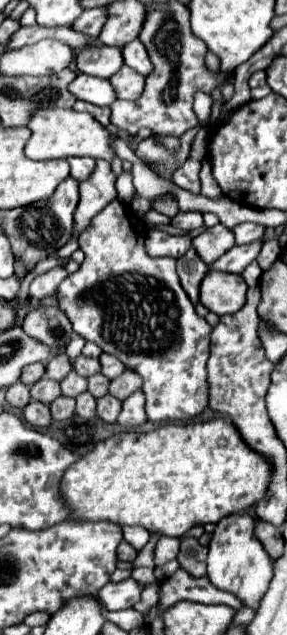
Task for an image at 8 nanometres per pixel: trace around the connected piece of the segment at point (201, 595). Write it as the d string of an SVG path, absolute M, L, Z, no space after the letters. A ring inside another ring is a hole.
M178 569L172 577L160 583L160 609L168 609L176 601L202 601L202 603L224 603L232 609L240 609L242 603L234 595L216 589L206 577L194 579L186 571Z

